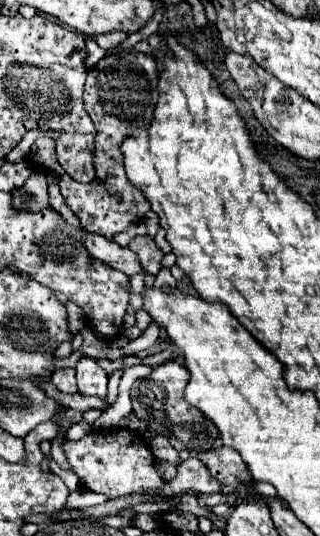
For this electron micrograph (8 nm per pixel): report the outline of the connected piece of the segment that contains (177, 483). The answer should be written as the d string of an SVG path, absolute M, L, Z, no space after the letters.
M189 458L179 466L179 474L171 484L163 486L163 498L173 498L181 496L185 490L195 490L195 492L221 492L223 484L211 474L211 470L201 462L199 458Z

